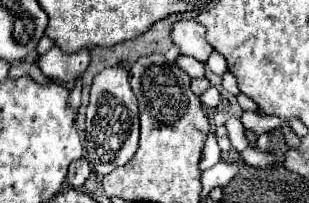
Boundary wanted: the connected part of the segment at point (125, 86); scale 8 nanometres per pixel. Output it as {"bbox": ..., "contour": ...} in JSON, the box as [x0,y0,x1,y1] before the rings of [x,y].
{"bbox":[86,67,140,175],"contour":[[[106,67],[98,73],[90,89],[90,105],[86,113],[86,151],[98,175],[106,175],[134,157],[140,137],[138,117],[138,101],[130,89],[128,71],[124,67]]]}

